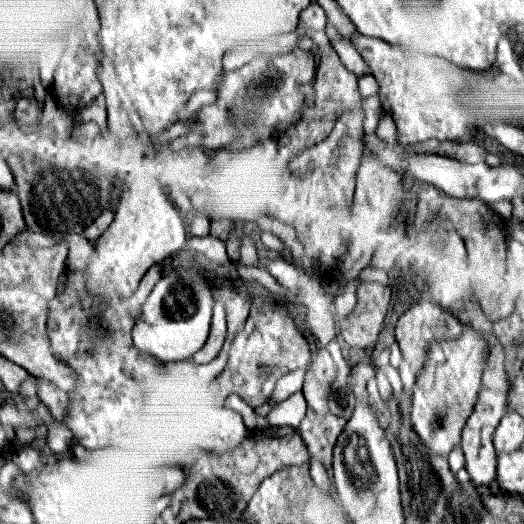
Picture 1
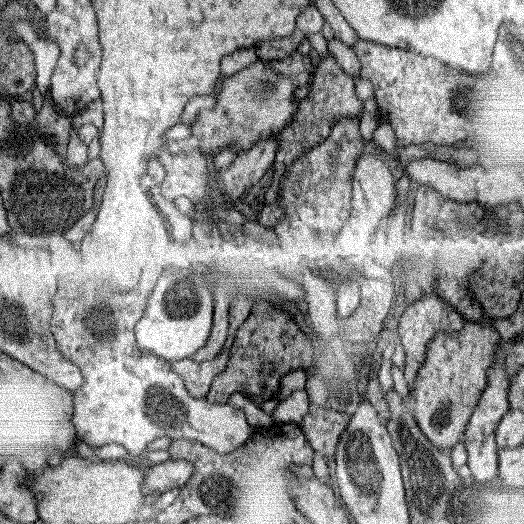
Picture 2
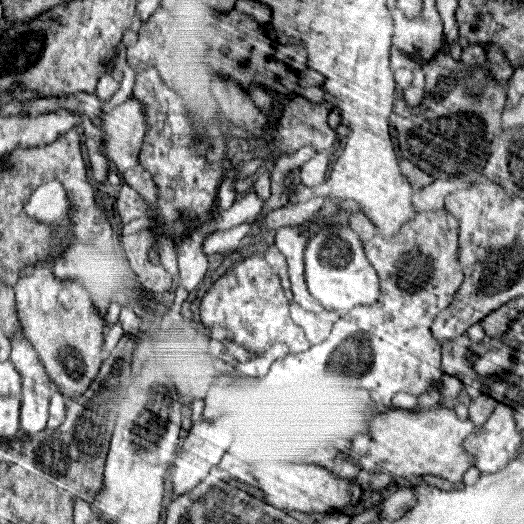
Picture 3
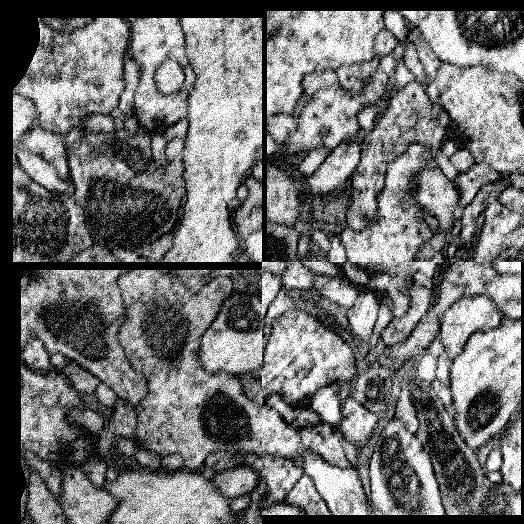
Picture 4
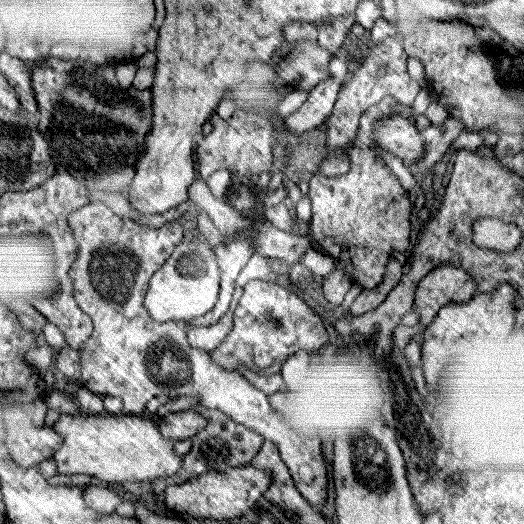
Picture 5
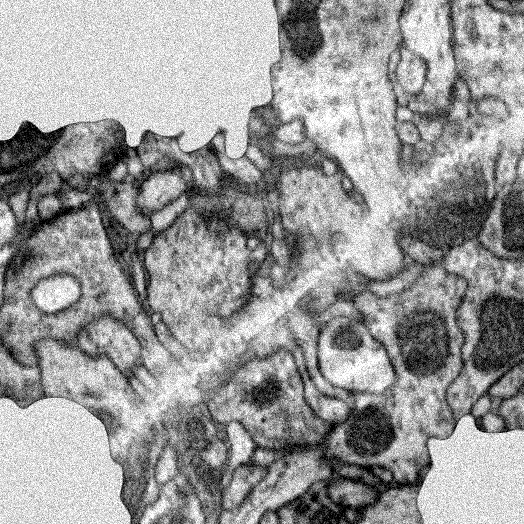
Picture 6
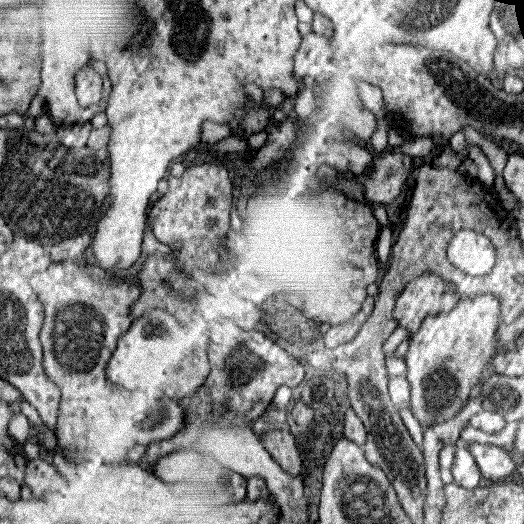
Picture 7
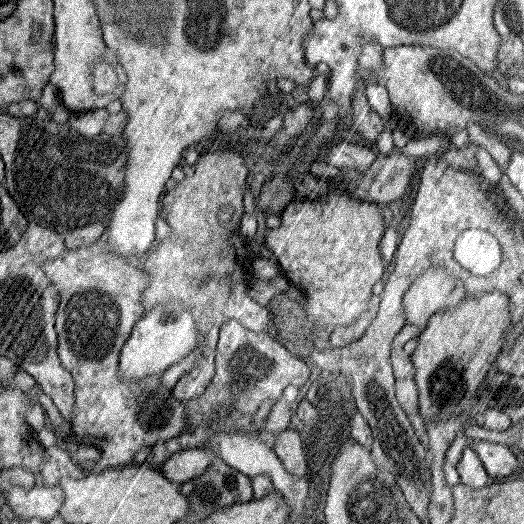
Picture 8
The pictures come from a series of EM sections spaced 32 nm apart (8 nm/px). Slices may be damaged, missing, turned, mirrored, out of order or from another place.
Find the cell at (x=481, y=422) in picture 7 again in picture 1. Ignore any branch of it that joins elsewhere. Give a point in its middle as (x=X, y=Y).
(x=510, y=436)

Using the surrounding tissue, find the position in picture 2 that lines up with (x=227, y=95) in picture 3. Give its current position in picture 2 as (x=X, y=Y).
(x=266, y=148)

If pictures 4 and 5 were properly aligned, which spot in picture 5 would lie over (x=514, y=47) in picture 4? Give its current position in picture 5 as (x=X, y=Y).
(x=492, y=2)

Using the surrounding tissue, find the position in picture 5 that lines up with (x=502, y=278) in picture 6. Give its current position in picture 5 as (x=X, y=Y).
(x=33, y=210)

